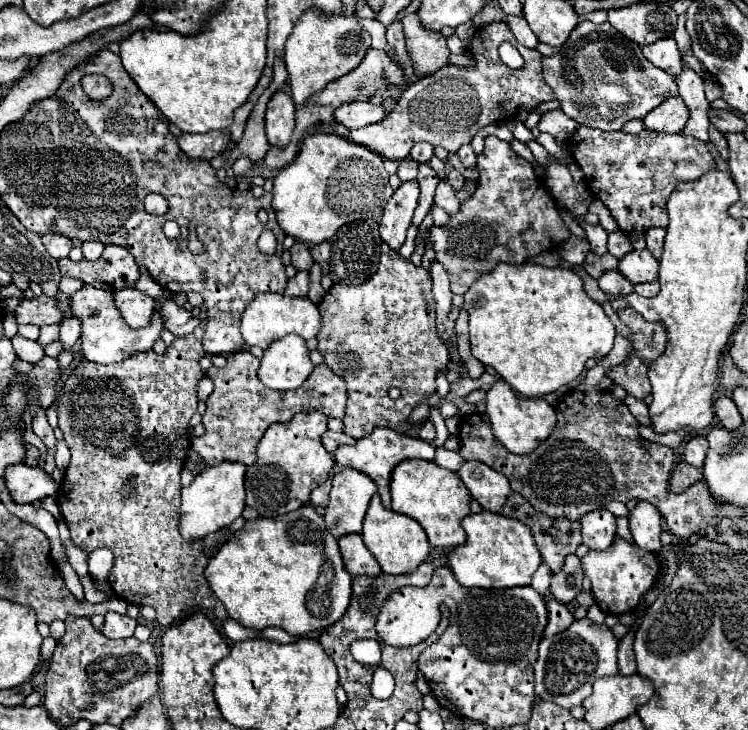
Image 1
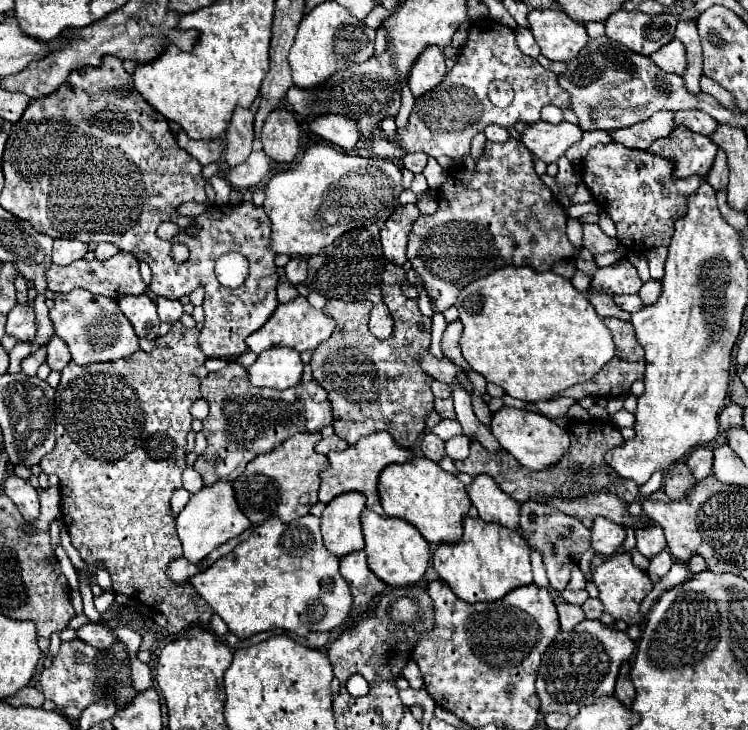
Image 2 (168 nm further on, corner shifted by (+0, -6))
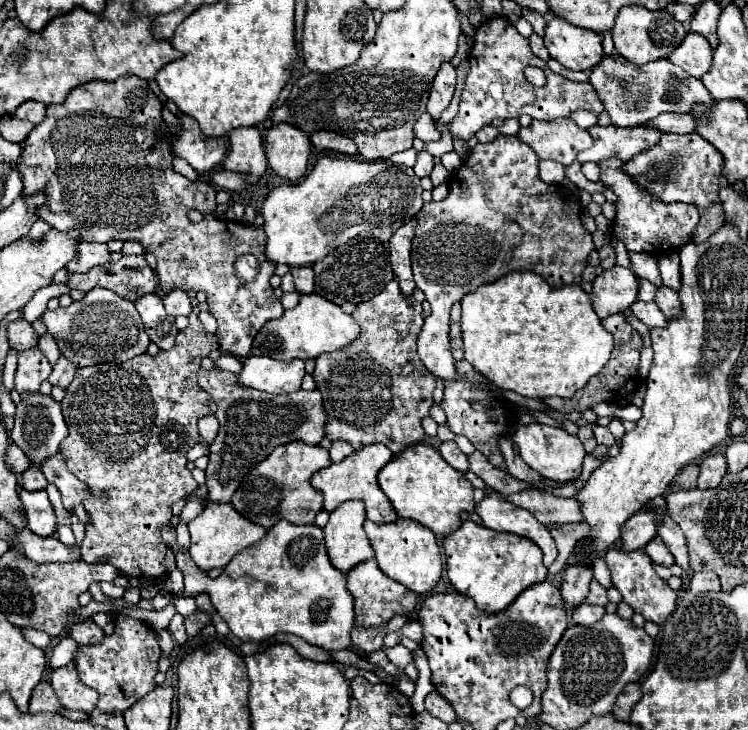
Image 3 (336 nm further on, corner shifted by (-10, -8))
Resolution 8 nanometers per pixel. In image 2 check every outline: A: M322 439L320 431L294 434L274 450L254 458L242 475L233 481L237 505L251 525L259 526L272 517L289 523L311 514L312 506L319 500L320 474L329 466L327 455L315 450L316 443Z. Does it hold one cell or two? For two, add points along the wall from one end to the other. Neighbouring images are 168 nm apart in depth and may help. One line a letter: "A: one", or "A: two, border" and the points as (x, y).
A: one

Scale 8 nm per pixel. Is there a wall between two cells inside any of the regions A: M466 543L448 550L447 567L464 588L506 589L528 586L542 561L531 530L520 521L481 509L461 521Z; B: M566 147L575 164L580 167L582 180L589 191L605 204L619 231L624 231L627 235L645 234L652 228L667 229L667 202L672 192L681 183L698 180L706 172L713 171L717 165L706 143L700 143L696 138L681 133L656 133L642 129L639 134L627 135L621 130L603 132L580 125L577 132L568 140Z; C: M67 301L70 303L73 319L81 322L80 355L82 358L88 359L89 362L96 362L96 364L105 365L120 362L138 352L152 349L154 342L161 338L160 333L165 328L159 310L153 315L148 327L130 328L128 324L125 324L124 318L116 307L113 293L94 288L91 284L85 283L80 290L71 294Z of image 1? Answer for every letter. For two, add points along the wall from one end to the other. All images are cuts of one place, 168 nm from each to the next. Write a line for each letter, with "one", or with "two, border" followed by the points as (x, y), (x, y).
A: one
B: one
C: one

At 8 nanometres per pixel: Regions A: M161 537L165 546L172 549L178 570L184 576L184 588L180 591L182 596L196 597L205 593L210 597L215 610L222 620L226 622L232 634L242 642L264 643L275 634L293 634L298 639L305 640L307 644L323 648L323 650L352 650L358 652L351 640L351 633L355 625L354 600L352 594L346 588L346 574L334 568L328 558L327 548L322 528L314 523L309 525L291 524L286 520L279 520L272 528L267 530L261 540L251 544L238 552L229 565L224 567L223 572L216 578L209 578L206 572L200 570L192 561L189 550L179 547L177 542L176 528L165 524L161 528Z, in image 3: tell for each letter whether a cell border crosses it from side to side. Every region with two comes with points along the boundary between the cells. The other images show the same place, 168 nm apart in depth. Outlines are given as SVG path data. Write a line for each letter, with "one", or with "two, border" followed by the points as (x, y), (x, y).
A: one

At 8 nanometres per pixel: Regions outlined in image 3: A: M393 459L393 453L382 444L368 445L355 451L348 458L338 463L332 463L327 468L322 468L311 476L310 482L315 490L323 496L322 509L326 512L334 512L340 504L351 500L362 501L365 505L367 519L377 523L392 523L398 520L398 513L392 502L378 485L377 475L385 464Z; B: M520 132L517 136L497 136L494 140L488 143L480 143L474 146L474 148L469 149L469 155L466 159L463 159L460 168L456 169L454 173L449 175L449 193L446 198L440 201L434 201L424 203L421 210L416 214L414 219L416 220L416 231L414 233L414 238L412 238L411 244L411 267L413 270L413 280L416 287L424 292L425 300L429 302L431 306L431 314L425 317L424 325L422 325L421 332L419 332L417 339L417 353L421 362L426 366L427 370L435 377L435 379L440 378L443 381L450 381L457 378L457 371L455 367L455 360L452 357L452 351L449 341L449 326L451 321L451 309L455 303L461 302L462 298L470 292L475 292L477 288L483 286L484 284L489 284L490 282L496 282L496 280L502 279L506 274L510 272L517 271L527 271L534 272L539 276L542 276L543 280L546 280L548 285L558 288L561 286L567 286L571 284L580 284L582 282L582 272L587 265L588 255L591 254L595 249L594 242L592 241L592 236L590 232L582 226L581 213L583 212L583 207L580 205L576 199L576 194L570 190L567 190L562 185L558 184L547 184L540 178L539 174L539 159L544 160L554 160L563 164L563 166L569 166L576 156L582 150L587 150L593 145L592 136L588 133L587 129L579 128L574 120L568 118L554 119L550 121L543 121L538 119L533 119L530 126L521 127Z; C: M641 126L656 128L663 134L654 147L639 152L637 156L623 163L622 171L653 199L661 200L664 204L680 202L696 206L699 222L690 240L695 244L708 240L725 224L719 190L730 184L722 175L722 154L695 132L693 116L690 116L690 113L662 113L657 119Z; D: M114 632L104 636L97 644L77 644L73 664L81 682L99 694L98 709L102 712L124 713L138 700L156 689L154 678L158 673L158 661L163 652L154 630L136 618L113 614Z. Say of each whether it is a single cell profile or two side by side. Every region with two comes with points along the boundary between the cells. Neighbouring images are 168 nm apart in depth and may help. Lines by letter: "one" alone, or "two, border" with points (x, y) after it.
A: one
B: two, border (517, 136), (528, 146), (539, 158)
C: two, border (694, 131), (684, 134), (663, 133)
D: one

